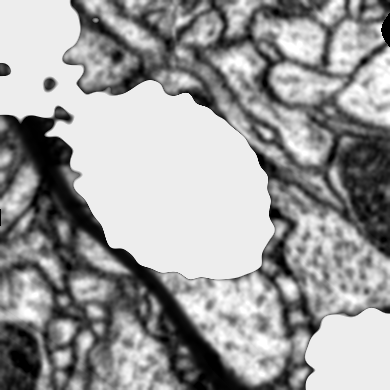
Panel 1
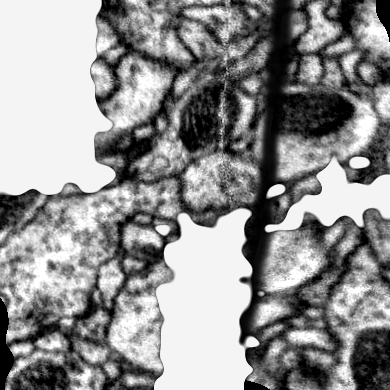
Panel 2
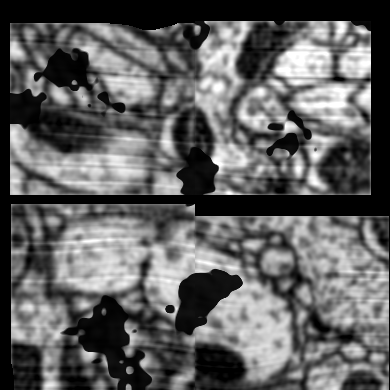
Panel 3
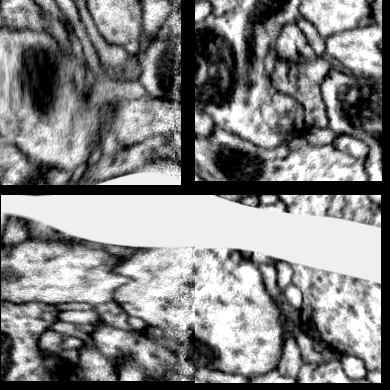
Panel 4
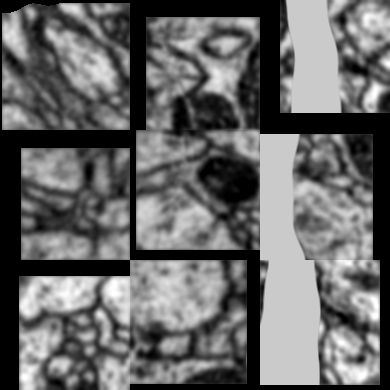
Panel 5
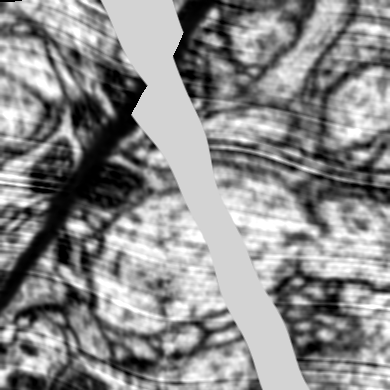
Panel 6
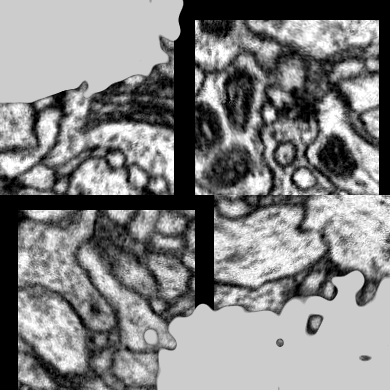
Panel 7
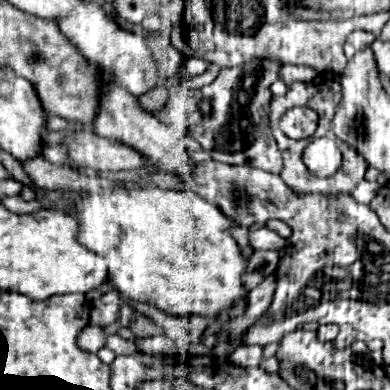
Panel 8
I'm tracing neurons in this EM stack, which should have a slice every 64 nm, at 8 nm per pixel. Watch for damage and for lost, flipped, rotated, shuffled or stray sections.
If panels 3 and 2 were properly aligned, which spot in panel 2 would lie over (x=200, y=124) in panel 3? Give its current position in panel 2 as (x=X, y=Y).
(x=188, y=106)

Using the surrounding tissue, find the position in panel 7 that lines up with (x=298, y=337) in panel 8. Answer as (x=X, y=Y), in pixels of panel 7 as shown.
(x=81, y=166)

